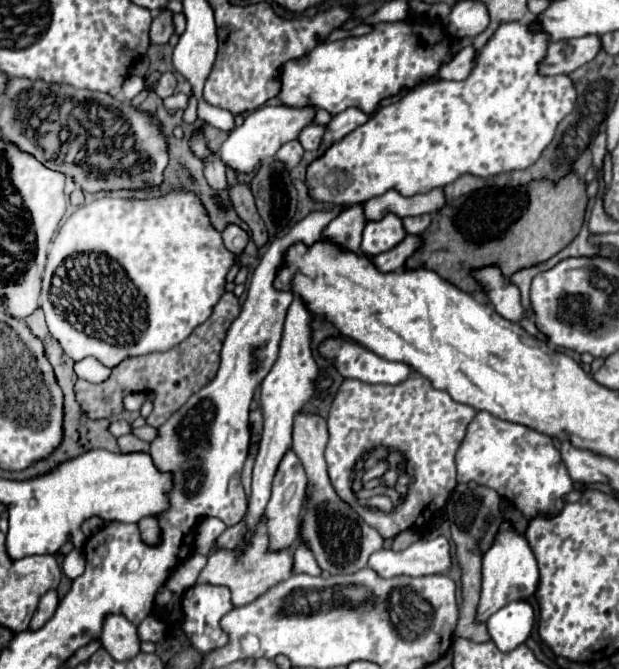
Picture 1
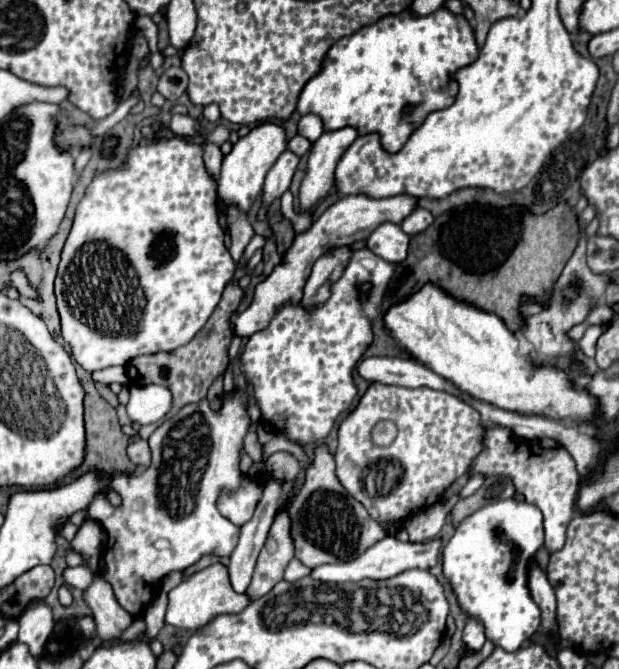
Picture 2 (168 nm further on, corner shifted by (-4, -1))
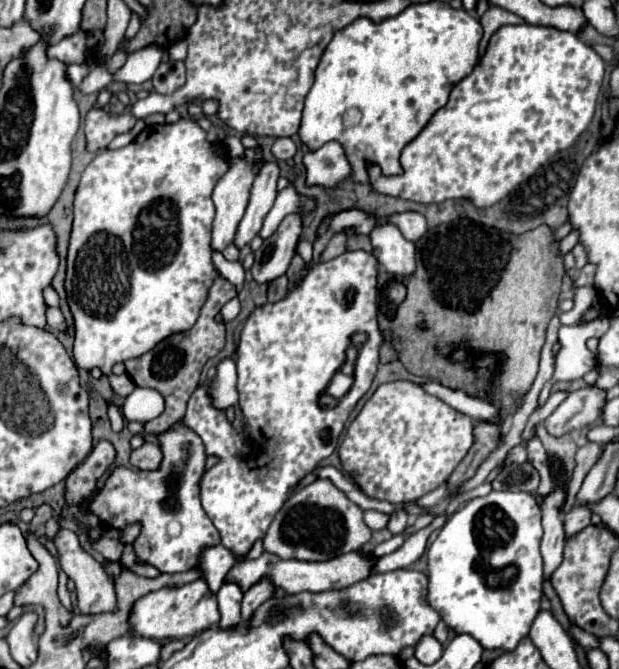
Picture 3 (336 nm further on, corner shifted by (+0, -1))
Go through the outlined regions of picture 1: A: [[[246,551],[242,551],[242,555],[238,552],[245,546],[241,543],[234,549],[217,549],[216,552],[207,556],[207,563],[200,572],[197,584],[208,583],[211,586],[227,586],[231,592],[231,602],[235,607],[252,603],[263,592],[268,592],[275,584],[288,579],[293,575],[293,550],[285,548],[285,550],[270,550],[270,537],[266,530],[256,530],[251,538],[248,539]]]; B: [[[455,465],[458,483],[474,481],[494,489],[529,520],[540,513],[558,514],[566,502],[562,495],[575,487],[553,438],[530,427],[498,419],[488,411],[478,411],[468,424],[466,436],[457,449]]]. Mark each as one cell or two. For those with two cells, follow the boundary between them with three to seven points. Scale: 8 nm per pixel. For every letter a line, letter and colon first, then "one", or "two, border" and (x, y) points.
A: one
B: one

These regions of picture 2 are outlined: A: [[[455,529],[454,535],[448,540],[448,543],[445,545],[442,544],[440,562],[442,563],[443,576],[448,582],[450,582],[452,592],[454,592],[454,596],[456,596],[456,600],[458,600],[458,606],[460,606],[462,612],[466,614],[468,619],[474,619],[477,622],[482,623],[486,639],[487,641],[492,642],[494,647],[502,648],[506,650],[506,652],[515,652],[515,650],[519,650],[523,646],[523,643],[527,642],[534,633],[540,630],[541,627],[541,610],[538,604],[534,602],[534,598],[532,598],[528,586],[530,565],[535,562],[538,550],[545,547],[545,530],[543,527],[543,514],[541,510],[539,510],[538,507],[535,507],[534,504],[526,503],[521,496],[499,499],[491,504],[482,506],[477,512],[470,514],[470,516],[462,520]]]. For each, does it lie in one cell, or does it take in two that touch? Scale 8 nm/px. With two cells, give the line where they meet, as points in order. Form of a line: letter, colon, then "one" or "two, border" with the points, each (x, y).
A: one

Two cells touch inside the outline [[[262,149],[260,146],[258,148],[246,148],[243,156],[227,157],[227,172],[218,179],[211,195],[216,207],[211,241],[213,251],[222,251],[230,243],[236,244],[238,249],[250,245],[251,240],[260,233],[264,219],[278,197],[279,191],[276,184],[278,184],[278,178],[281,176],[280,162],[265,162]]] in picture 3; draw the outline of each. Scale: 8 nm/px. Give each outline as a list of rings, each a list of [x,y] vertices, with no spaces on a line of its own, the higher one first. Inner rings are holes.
[[[260,146],[258,148],[246,148],[243,156],[227,157],[227,172],[218,179],[211,195],[216,207],[211,241],[213,251],[224,250],[228,244],[233,243],[234,237],[236,237],[236,231],[238,231],[238,226],[249,204],[254,179],[260,172],[260,167],[265,163],[262,149]]]
[[[265,162],[260,167],[250,191],[248,207],[234,237],[233,244],[236,244],[238,249],[250,245],[251,240],[260,233],[264,219],[278,197],[276,184],[280,176],[280,162]]]

